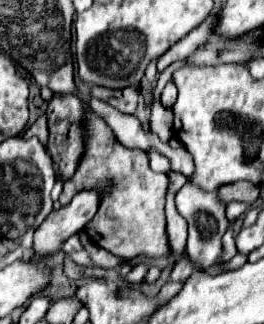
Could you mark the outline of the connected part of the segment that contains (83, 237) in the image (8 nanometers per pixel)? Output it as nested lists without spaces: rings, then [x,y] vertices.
[[[79,232],[79,240],[81,240],[83,248],[89,252],[89,258],[91,258],[91,262],[93,262],[95,266],[111,266],[111,268],[115,268],[115,266],[125,264],[125,260],[113,258],[113,256],[107,254],[101,246],[97,246],[95,242],[91,242],[89,236],[87,236],[87,232]]]

